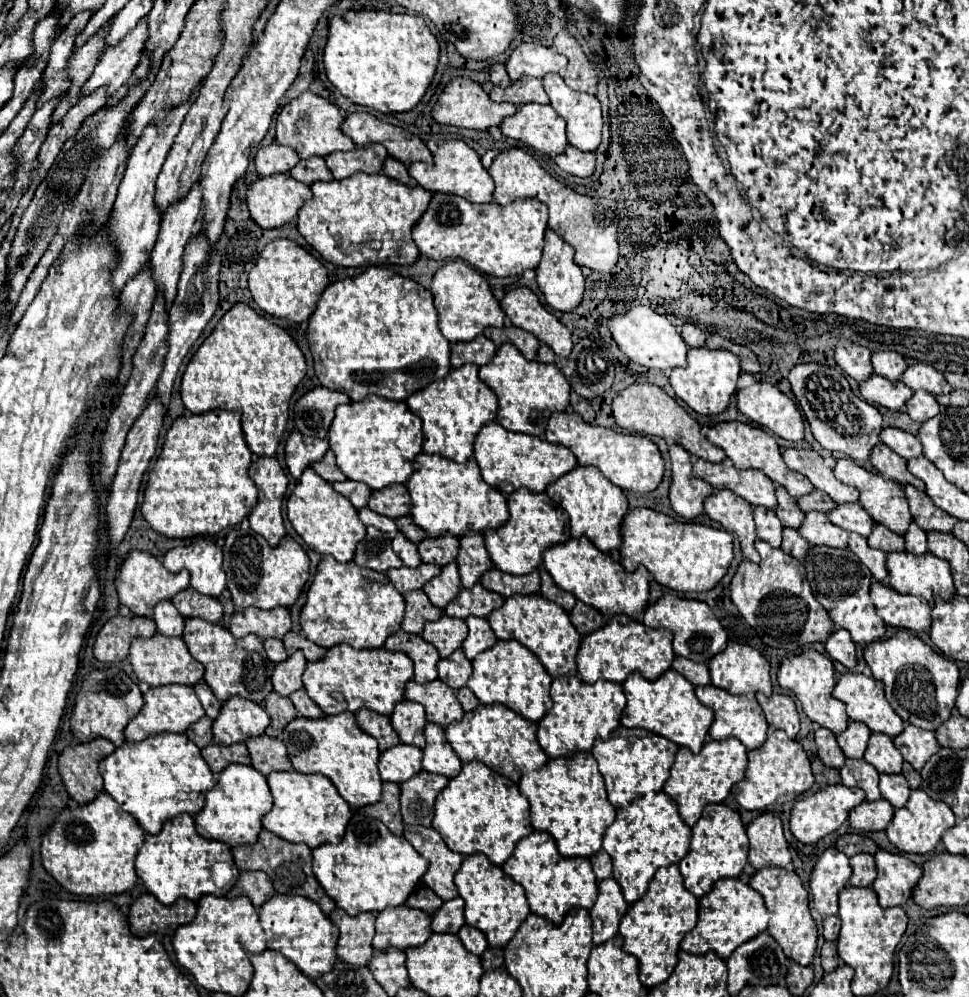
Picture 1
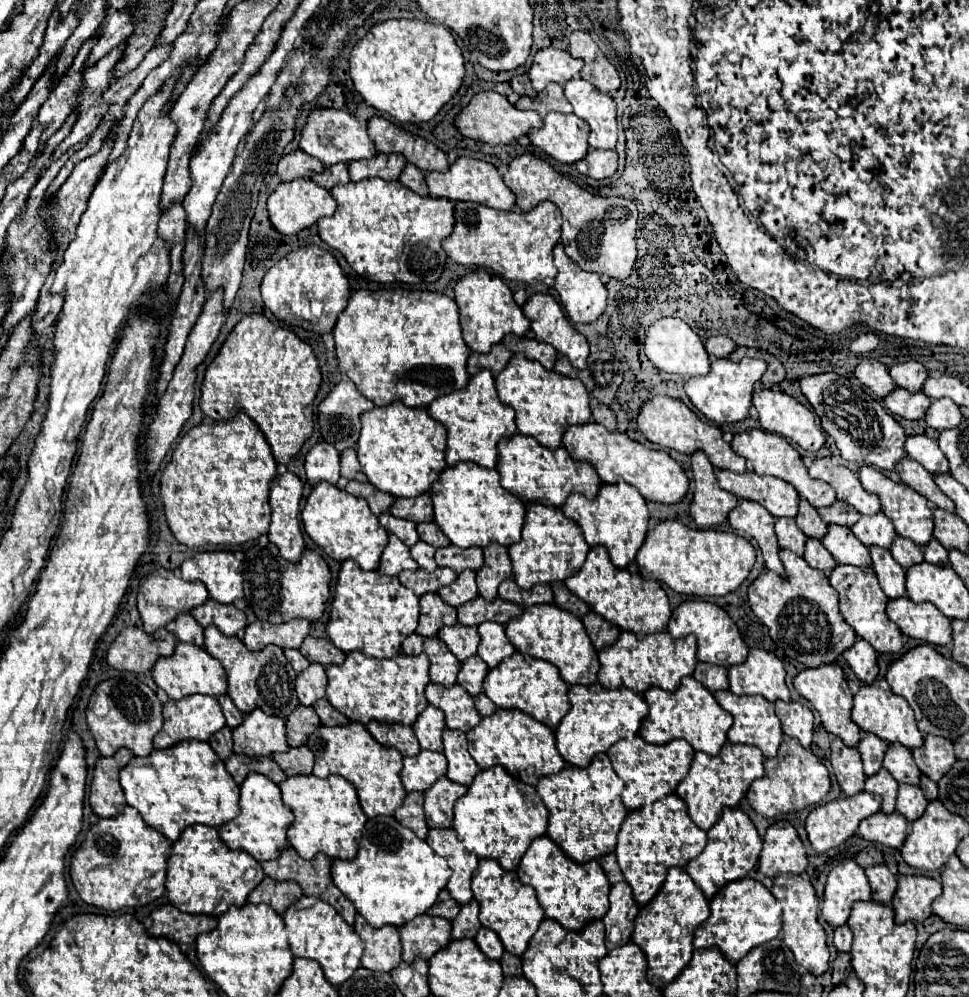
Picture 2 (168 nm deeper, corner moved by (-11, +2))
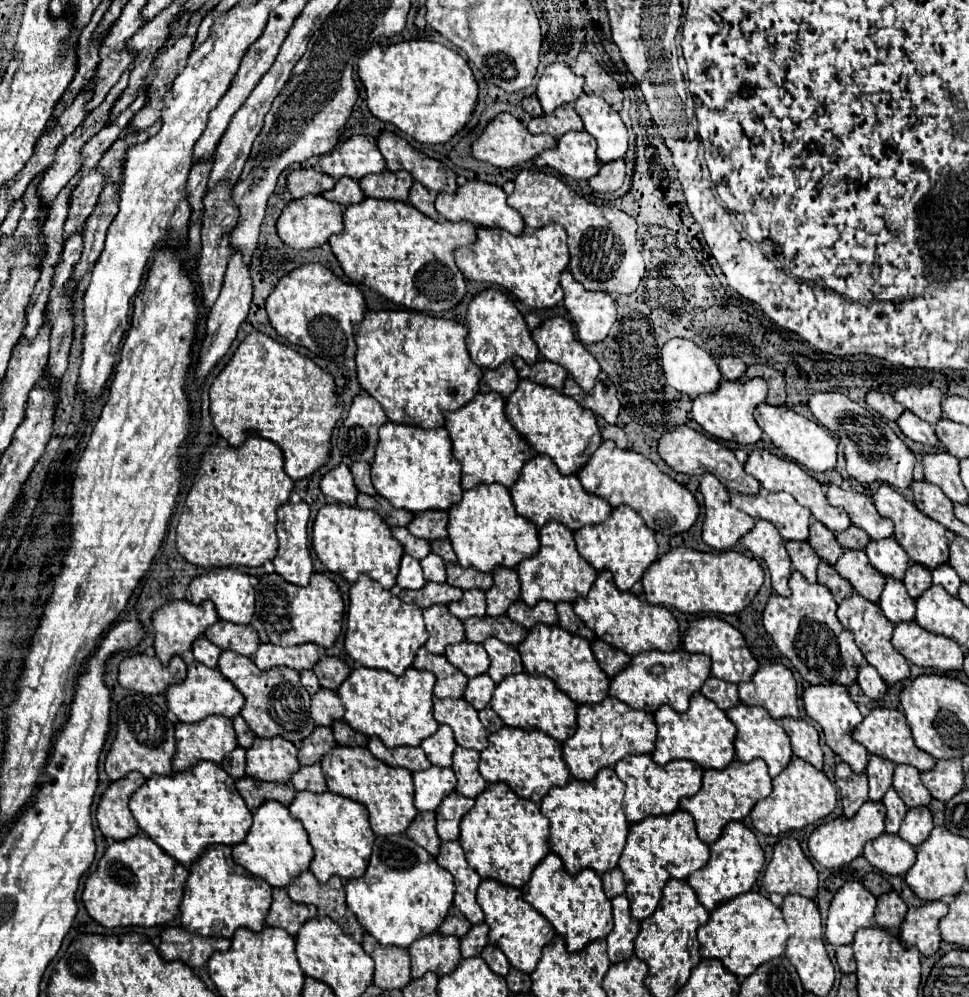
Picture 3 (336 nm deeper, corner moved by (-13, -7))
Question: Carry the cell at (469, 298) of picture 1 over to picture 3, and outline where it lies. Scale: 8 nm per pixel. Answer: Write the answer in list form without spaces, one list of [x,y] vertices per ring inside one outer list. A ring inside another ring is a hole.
[[[495,288],[483,290],[473,298],[467,310],[467,328],[469,328],[467,336],[469,354],[473,362],[481,368],[497,368],[503,362],[511,360],[513,356],[521,356],[527,364],[535,364],[539,360],[539,348],[531,338],[523,314],[517,310],[517,306],[507,294]]]

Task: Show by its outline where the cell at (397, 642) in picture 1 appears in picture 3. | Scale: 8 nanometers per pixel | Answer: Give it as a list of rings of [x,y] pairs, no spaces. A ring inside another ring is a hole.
[[[419,648],[415,664],[417,670],[429,670],[435,674],[435,696],[437,698],[463,698],[465,686],[467,686],[467,676],[459,672],[453,664],[447,662],[445,656],[431,654],[427,648]]]

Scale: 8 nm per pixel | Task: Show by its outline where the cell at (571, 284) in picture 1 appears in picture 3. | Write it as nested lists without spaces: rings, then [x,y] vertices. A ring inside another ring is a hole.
[[[567,270],[561,276],[561,286],[565,292],[563,302],[577,326],[579,340],[583,344],[605,340],[617,320],[613,298],[605,292],[587,292]]]

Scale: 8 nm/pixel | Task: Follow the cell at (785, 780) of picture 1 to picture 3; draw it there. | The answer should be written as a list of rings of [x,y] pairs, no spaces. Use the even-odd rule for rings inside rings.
[[[793,758],[791,764],[785,768],[785,772],[773,778],[773,792],[769,794],[769,798],[755,804],[755,808],[751,810],[751,820],[755,830],[777,836],[789,830],[801,830],[809,824],[827,818],[835,810],[835,804],[837,804],[837,790],[829,782],[829,778],[821,770],[811,768],[811,764]]]

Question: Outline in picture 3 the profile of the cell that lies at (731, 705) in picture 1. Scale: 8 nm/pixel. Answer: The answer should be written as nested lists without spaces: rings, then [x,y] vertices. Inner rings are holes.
[[[737,704],[735,708],[727,710],[729,720],[737,726],[737,740],[735,740],[735,754],[741,762],[751,762],[755,758],[763,758],[765,764],[769,766],[769,774],[771,778],[775,778],[777,774],[783,772],[783,768],[787,768],[787,764],[791,762],[791,744],[789,744],[789,736],[783,730],[783,726],[773,720],[769,716],[769,712],[761,706],[745,706],[745,704]]]

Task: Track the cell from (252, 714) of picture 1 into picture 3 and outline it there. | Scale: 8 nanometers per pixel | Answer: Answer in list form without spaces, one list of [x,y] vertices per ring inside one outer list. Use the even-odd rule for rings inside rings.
[[[259,740],[247,750],[247,776],[261,782],[289,784],[291,774],[299,770],[297,748],[289,740]]]

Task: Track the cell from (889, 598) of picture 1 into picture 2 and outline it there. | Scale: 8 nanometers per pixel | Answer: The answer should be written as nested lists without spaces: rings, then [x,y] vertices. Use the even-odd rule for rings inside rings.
[[[899,597],[887,603],[887,615],[909,637],[931,645],[951,641],[951,623],[933,603],[913,603],[907,597]]]

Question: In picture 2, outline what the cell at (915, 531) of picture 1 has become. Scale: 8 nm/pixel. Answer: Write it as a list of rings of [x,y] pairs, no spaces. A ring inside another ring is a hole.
[[[931,539],[927,545],[923,545],[923,555],[925,561],[935,563],[935,565],[947,565],[947,549],[937,543],[937,539]]]

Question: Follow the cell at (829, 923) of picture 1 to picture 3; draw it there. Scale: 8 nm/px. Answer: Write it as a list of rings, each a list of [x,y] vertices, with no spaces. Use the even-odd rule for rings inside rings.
[[[851,946],[835,948],[835,958],[837,958],[839,970],[843,974],[855,974],[855,960],[853,960],[853,948]]]

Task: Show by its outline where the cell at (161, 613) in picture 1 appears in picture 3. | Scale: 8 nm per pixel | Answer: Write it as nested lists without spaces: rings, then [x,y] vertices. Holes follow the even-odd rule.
[[[201,636],[199,640],[195,640],[193,654],[195,654],[195,660],[205,664],[207,668],[217,668],[217,662],[219,662],[219,656],[221,656],[221,648],[211,644],[207,638]]]

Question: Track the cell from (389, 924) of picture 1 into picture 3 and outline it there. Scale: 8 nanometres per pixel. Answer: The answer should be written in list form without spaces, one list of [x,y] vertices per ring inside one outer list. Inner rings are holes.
[[[423,936],[409,948],[411,954],[411,976],[421,978],[425,972],[435,972],[439,978],[451,974],[459,962],[459,940],[455,936]]]

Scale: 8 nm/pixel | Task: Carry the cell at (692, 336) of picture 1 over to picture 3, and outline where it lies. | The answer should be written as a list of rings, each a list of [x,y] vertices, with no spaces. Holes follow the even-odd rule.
[[[723,356],[717,360],[717,364],[719,364],[725,380],[739,380],[747,370],[745,362],[741,358],[733,358],[733,356]]]

